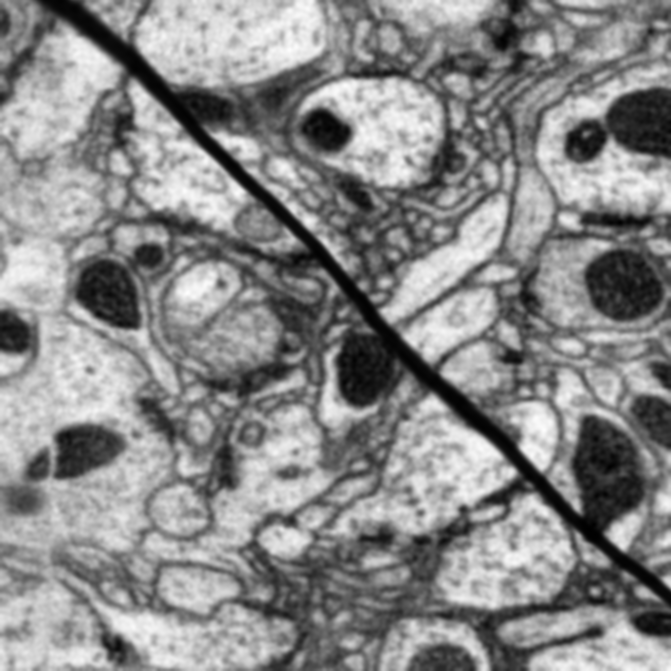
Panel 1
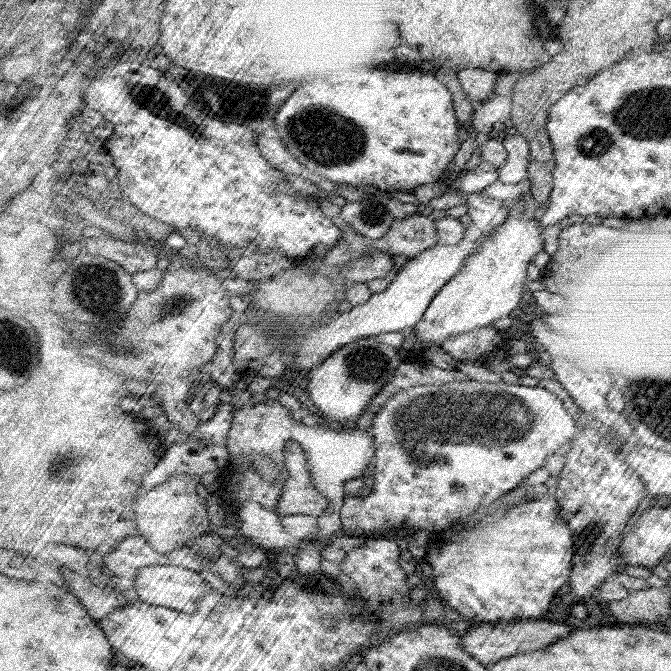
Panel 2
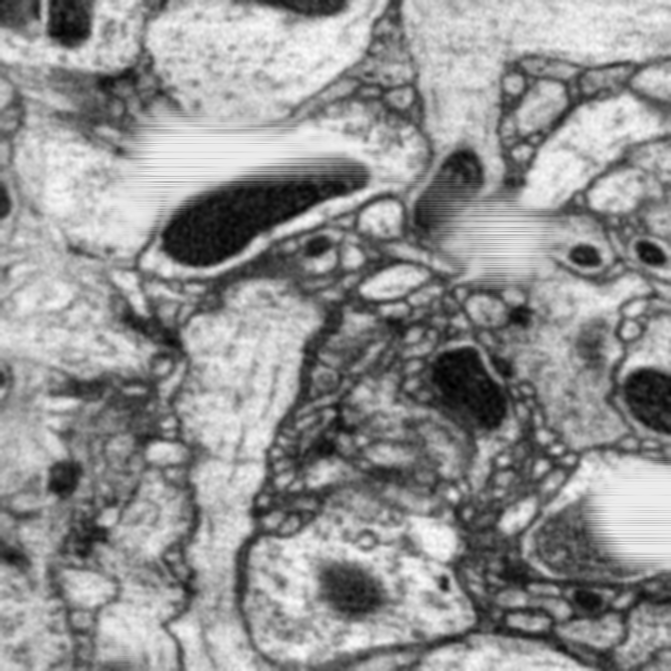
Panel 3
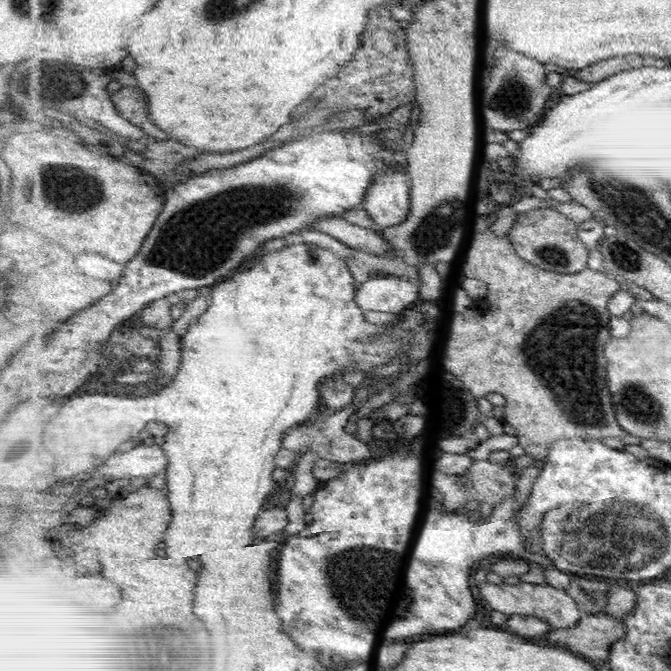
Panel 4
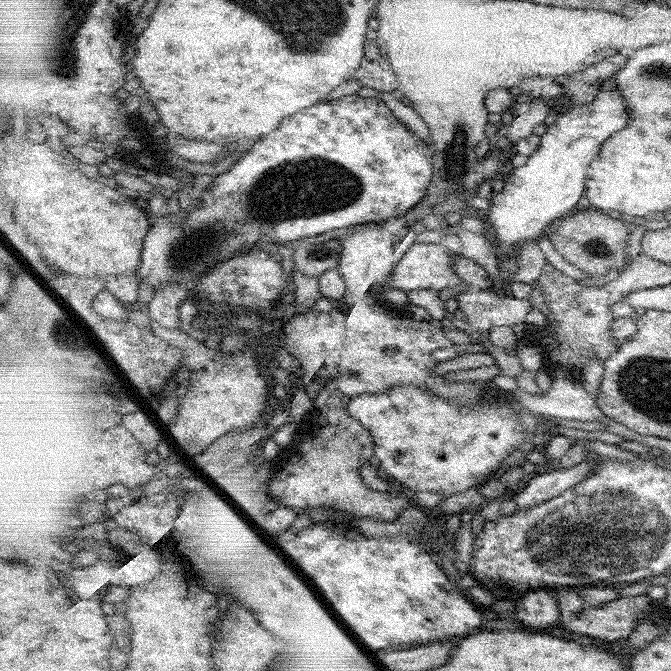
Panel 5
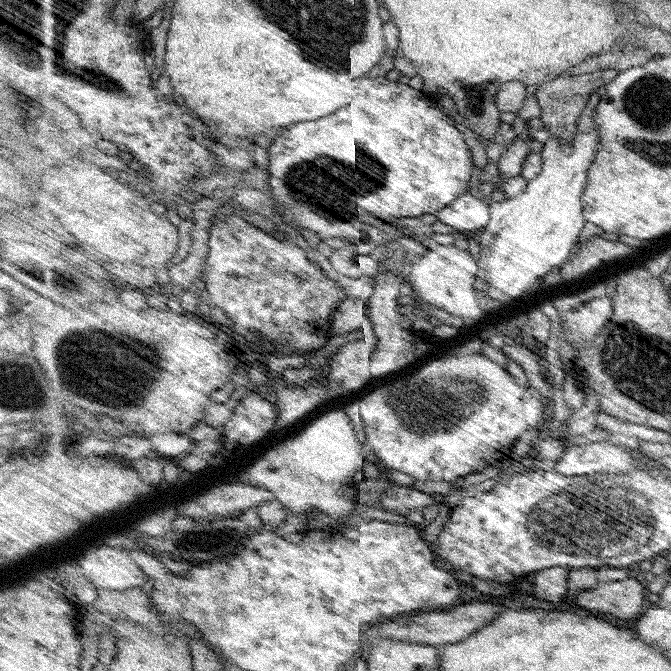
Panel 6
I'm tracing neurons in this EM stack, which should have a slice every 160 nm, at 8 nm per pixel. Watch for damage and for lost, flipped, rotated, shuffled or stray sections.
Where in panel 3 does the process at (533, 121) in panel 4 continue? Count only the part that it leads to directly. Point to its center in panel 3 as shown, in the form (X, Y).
(547, 101)

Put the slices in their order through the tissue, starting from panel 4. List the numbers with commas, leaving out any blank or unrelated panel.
4, 3, 5, 6, 2, 1

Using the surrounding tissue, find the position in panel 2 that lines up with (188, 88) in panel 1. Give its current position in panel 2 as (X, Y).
(203, 73)

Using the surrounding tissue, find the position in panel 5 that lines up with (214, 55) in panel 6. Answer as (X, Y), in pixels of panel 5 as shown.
(196, 52)

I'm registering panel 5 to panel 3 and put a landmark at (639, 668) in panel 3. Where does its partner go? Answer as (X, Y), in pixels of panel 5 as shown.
(637, 668)

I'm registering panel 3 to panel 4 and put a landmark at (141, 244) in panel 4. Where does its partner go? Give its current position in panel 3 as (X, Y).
(144, 239)

